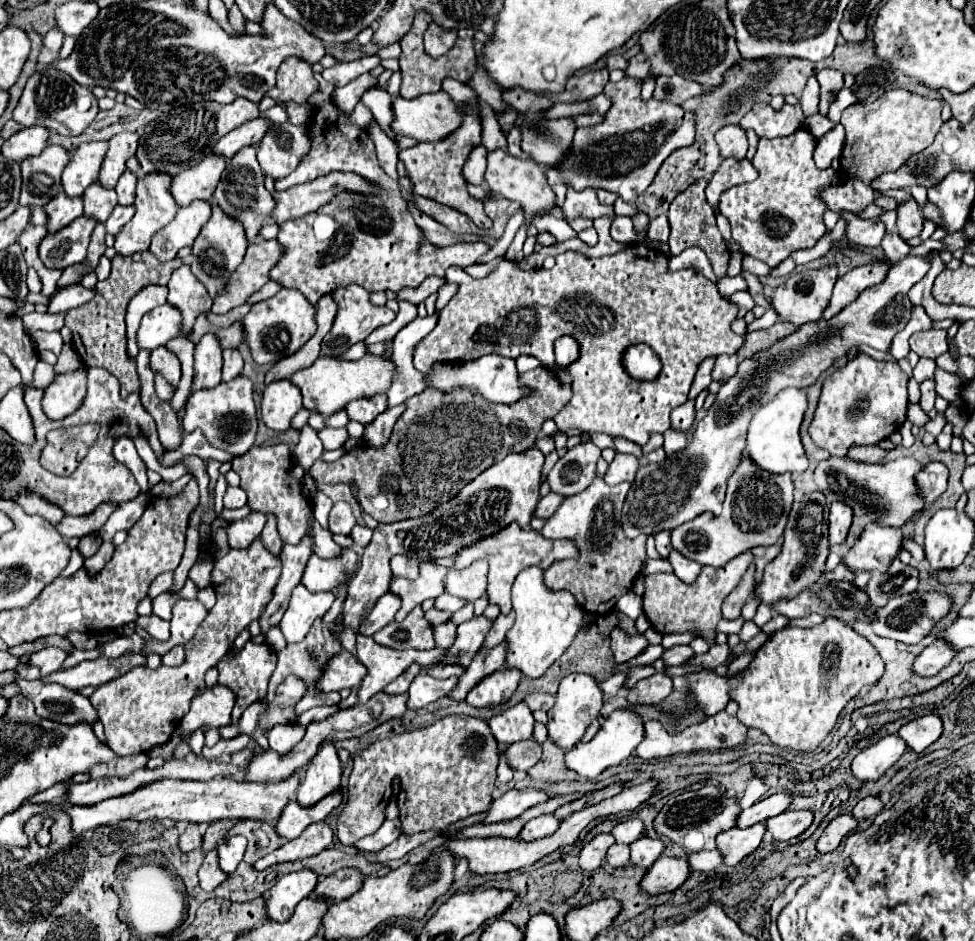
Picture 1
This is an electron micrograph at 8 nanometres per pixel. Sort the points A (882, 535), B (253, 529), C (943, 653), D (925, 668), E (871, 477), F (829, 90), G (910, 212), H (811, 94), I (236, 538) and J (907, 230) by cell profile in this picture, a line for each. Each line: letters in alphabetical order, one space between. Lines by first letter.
A
B I
C D
E
F
G J
H

